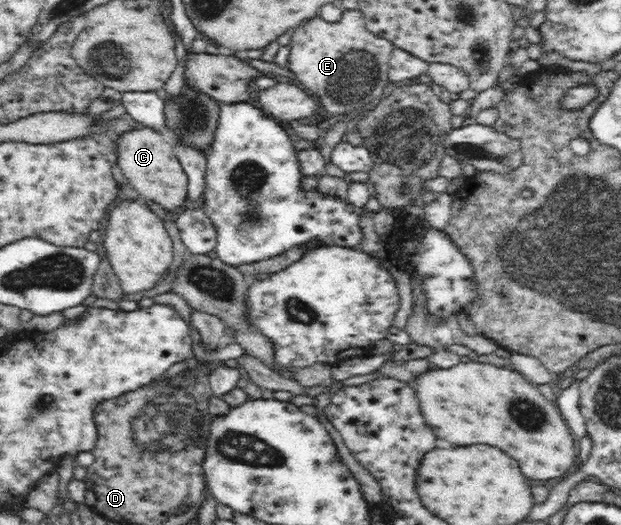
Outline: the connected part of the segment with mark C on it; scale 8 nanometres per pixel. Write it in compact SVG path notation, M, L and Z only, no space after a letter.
M140 125L140 128L132 128L122 137L113 138L113 140L115 164L144 198L158 202L166 210L172 210L184 204L187 194L187 174L182 170L175 155L175 147L165 132Z

